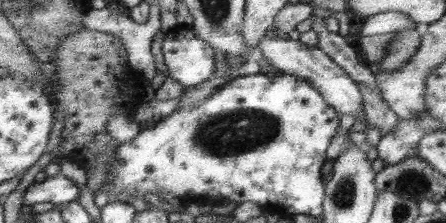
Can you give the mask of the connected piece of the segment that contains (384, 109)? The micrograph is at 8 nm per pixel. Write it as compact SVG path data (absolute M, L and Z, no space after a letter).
M360 82L356 83L356 87L361 97L362 112L364 112L368 128L377 128L382 136L386 135L386 132L392 131L398 123L396 114L390 111L384 100L375 91Z

